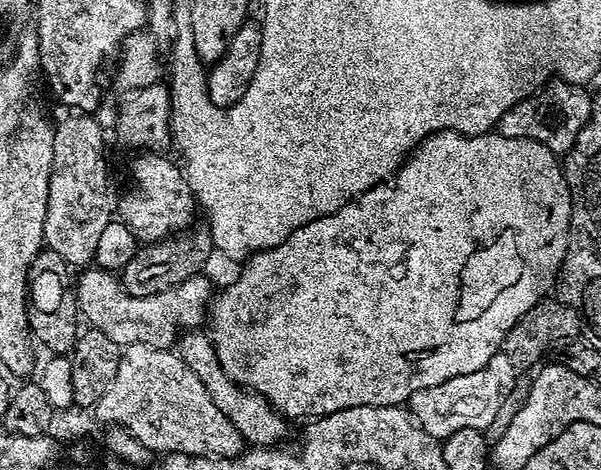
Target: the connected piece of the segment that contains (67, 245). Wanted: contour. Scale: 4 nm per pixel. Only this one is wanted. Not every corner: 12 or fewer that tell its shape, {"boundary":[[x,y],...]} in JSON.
{"boundary":[[92,114],[55,127],[44,244],[93,263],[112,218]]}

